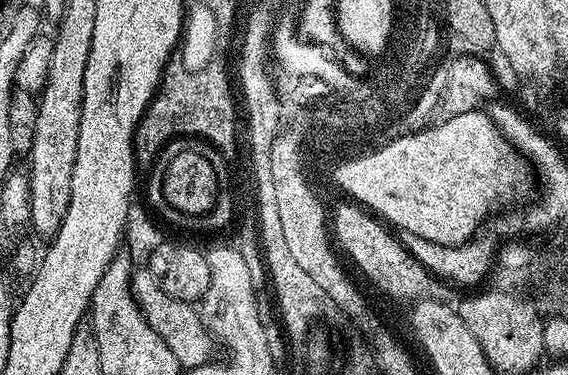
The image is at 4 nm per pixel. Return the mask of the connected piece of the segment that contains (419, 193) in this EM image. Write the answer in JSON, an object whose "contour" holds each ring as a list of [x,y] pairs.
{"contour":[[[476,110],[474,112],[466,112],[465,114],[457,114],[457,118],[439,120],[424,128],[421,132],[409,132],[408,136],[409,139],[406,142],[396,144],[393,150],[389,150],[383,155],[378,155],[374,158],[367,156],[367,160],[359,160],[358,162],[347,164],[348,188],[360,195],[362,200],[375,203],[376,207],[384,212],[387,222],[394,222],[395,220],[396,225],[394,224],[394,227],[400,233],[417,234],[417,238],[425,238],[429,242],[437,242],[438,244],[463,244],[478,233],[475,231],[482,226],[483,219],[486,218],[487,211],[490,208],[499,208],[502,204],[507,204],[514,198],[515,187],[520,184],[523,178],[523,168],[517,162],[518,157],[515,155],[511,144],[503,136],[501,129],[495,125],[486,111]]]}

